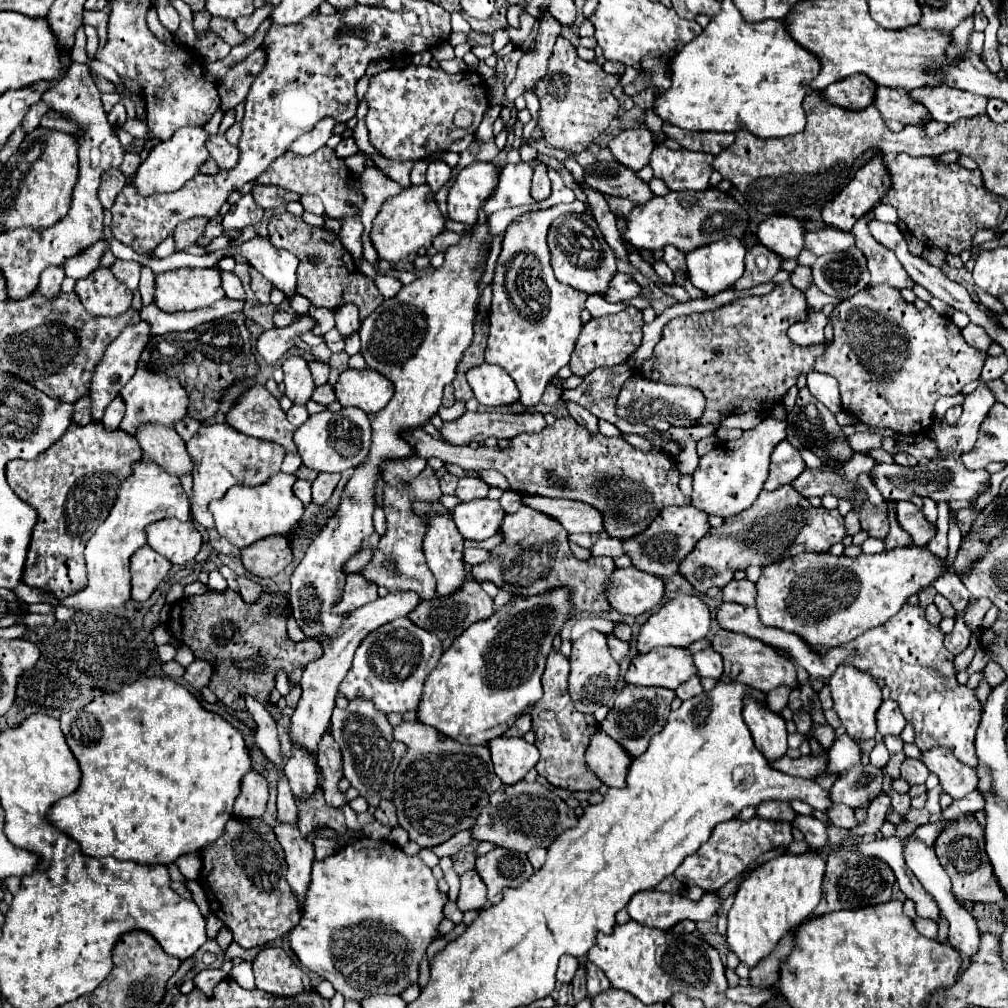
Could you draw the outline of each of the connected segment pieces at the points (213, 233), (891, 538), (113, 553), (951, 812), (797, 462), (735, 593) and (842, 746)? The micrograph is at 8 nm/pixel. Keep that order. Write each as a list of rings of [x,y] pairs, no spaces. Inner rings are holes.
[[[215,215],[209,223],[207,223],[207,229],[205,229],[205,237],[207,239],[215,239],[223,233],[223,227],[221,227],[221,215]]]
[[[887,503],[889,505],[889,521],[891,521],[891,529],[885,541],[885,549],[895,549],[895,547],[903,547],[903,545],[911,545],[911,537],[899,527],[897,519],[895,519],[895,503]]]
[[[143,455],[137,463],[133,463],[133,473],[119,485],[119,495],[105,519],[97,527],[97,531],[91,535],[87,547],[85,547],[85,563],[87,563],[87,577],[89,585],[83,591],[77,591],[75,595],[59,601],[53,595],[45,595],[41,591],[35,591],[33,587],[27,587],[25,583],[19,583],[19,587],[11,589],[17,601],[21,603],[51,603],[67,605],[79,611],[91,611],[91,609],[109,609],[109,607],[121,607],[125,601],[131,599],[131,585],[129,585],[129,559],[131,555],[147,545],[145,527],[165,519],[175,517],[179,521],[189,521],[189,499],[179,483],[179,477],[163,471],[153,459],[147,459]]]
[[[973,791],[969,793],[967,797],[959,799],[959,801],[953,801],[949,809],[943,811],[943,817],[953,821],[957,819],[959,815],[967,815],[967,813],[975,813],[975,811],[981,811],[983,809],[983,797],[979,795],[979,791]]]
[[[781,441],[771,453],[771,467],[769,467],[769,475],[765,481],[765,489],[775,491],[781,485],[793,483],[795,477],[799,477],[803,469],[805,469],[805,463],[799,451],[791,447],[791,443]]]
[[[731,579],[731,583],[723,587],[723,601],[733,601],[733,603],[755,607],[755,597],[757,597],[755,583],[751,583],[749,579],[741,579],[741,581]]]
[[[841,735],[835,739],[831,749],[827,751],[827,775],[839,775],[841,771],[859,765],[859,747],[849,735]]]

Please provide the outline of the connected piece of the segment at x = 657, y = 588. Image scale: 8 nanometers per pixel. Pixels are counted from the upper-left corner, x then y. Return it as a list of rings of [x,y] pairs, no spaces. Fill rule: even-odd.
[[[625,567],[611,573],[605,591],[611,609],[623,615],[641,615],[659,605],[665,587],[659,577]]]

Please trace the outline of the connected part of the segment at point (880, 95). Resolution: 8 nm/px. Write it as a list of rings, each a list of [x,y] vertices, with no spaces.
[[[877,87],[873,105],[879,109],[883,119],[895,119],[903,125],[921,125],[927,109],[921,103],[911,101],[905,89],[893,87]]]

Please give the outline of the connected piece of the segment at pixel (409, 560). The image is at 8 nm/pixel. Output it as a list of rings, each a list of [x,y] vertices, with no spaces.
[[[425,467],[415,479],[411,479],[411,483],[403,483],[403,487],[391,487],[391,485],[385,485],[383,487],[383,511],[385,511],[385,519],[387,519],[387,531],[383,533],[379,545],[375,547],[375,555],[371,559],[371,563],[367,563],[367,567],[363,571],[359,571],[365,579],[369,579],[371,583],[375,583],[377,587],[385,587],[389,593],[395,593],[395,591],[415,591],[421,595],[421,599],[431,599],[435,597],[435,577],[431,575],[427,563],[425,563],[425,555],[423,555],[423,535],[427,531],[427,523],[423,519],[427,519],[429,515],[425,517],[417,517],[413,511],[411,511],[411,503],[413,501],[439,501],[441,497],[441,491],[439,491],[439,477],[435,475],[435,471],[431,467]]]

